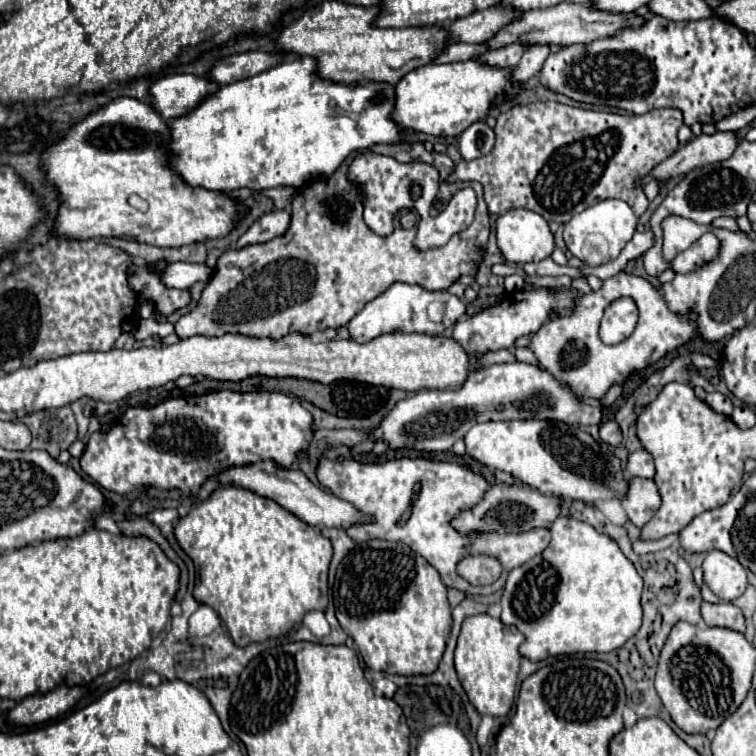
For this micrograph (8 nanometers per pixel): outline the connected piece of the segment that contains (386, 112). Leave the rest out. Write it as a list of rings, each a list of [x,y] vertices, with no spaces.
[[[301,56],[293,60],[285,60],[283,64],[277,64],[275,68],[269,68],[267,72],[261,72],[259,76],[251,76],[251,80],[237,80],[235,84],[225,84],[221,90],[211,94],[209,98],[203,100],[193,112],[187,116],[181,116],[177,120],[169,122],[171,128],[171,146],[169,146],[169,156],[171,156],[171,166],[177,174],[183,176],[183,180],[191,186],[203,186],[207,190],[239,190],[239,188],[251,188],[251,190],[263,190],[263,188],[277,188],[277,186],[293,186],[293,188],[303,188],[319,178],[329,178],[341,162],[357,150],[371,148],[375,144],[393,144],[399,142],[403,136],[403,128],[391,118],[391,112],[395,108],[395,86],[389,82],[365,82],[365,84],[341,84],[333,80],[325,80],[317,74],[317,60],[311,56]]]

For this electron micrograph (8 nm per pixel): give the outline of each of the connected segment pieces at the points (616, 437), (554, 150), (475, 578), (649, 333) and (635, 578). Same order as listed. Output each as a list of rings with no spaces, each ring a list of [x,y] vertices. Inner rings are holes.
[[[615,420],[599,424],[599,438],[601,438],[601,442],[605,442],[609,446],[619,446],[619,442],[623,440],[623,436],[621,436],[619,426],[617,426]]]
[[[535,102],[525,106],[513,106],[497,116],[495,134],[497,144],[491,154],[455,166],[455,180],[477,180],[485,188],[485,202],[489,214],[505,214],[513,208],[527,208],[541,214],[547,222],[569,222],[575,214],[583,212],[591,204],[605,198],[625,200],[637,216],[649,206],[649,200],[639,186],[639,180],[647,176],[657,164],[667,160],[677,150],[677,130],[683,124],[683,116],[677,108],[651,110],[647,114],[609,114],[567,106],[561,102]]]
[[[487,554],[467,556],[457,562],[457,574],[471,584],[493,584],[501,574],[501,564]]]
[[[619,272],[607,280],[603,280],[603,286],[599,290],[593,290],[589,294],[579,294],[575,298],[573,312],[567,316],[553,314],[533,336],[529,342],[529,348],[537,356],[543,370],[547,370],[557,382],[565,384],[571,392],[579,396],[589,398],[603,398],[607,390],[613,384],[625,384],[627,378],[633,372],[639,372],[647,368],[649,364],[663,358],[667,352],[675,350],[677,346],[683,346],[691,340],[695,334],[695,326],[691,324],[695,316],[677,316],[673,314],[665,300],[661,298],[659,290],[651,286],[647,280]],[[629,296],[637,302],[639,308],[639,322],[635,332],[613,346],[607,346],[601,342],[597,330],[601,322],[601,314],[607,304],[611,304],[615,298]]]
[[[559,516],[551,526],[549,546],[523,566],[517,566],[509,572],[501,596],[501,622],[515,626],[525,636],[525,642],[519,646],[519,654],[531,662],[559,654],[613,652],[639,630],[641,590],[641,576],[609,536],[599,534],[593,526],[575,518]]]

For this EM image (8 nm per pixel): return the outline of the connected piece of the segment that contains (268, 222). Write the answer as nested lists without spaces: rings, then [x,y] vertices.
[[[273,210],[269,214],[263,214],[239,240],[237,248],[249,246],[249,244],[261,244],[267,240],[273,240],[275,236],[281,236],[287,230],[291,216],[287,210]]]

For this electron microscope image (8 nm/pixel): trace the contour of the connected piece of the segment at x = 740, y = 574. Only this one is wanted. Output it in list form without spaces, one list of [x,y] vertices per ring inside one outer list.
[[[721,550],[707,552],[703,560],[703,574],[705,574],[705,584],[723,602],[737,600],[747,588],[745,568],[739,564],[739,560],[727,556]]]

